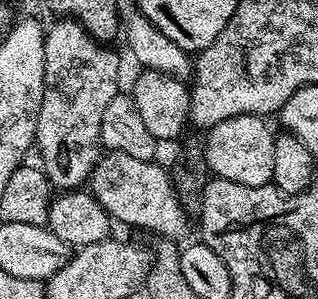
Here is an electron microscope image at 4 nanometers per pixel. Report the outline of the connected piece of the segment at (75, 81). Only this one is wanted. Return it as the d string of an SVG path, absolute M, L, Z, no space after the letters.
M56 19L53 20L53 25L47 26L44 35L44 90L42 91L42 107L38 111L38 127L36 128L36 143L35 148L40 149L40 161L45 175L48 177L48 182L51 183L53 190L56 191L71 191L79 189L91 178L94 167L100 161L102 156L102 146L100 136L102 135L102 114L106 111L106 106L110 104L110 99L114 99L118 92L116 86L116 76L120 73L120 57L107 44L95 41L87 31L71 19Z

